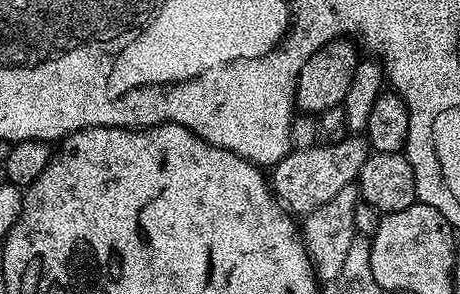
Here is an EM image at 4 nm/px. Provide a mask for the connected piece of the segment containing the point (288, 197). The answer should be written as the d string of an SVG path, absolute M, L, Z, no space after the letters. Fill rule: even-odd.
M348 135L341 141L320 143L308 149L292 149L285 159L278 161L270 170L271 192L274 193L275 198L279 200L279 204L286 212L292 215L312 213L317 211L317 207L321 207L321 203L329 203L329 199L333 199L333 195L337 195L337 191L341 191L341 187L356 184L361 167L368 155L369 146L366 136L363 135Z

